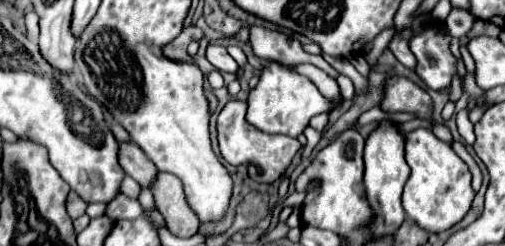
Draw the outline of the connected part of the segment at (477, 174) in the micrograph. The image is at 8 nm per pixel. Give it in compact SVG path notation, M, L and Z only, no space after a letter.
M453 142L453 150L455 150L457 156L469 166L469 170L471 170L471 174L473 174L473 190L477 192L477 190L481 188L481 170L479 170L477 162L471 158L471 154L465 150L465 146L463 146L461 142Z

